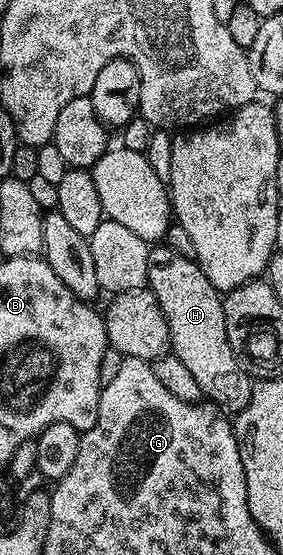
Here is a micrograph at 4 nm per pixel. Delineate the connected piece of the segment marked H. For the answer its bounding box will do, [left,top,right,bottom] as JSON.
[148,255,254,410]

